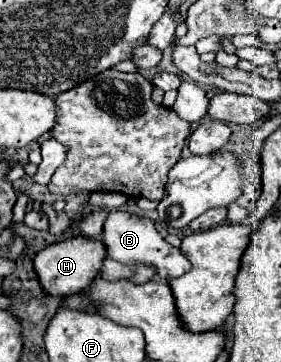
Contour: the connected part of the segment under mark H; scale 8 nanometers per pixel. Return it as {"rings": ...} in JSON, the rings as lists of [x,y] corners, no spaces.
{"rings":[[[72,237],[72,239],[60,241],[42,249],[34,257],[34,271],[46,295],[68,297],[74,293],[82,293],[84,287],[92,283],[92,279],[100,273],[104,257],[106,257],[106,251],[100,241],[92,241],[86,237]]]}

